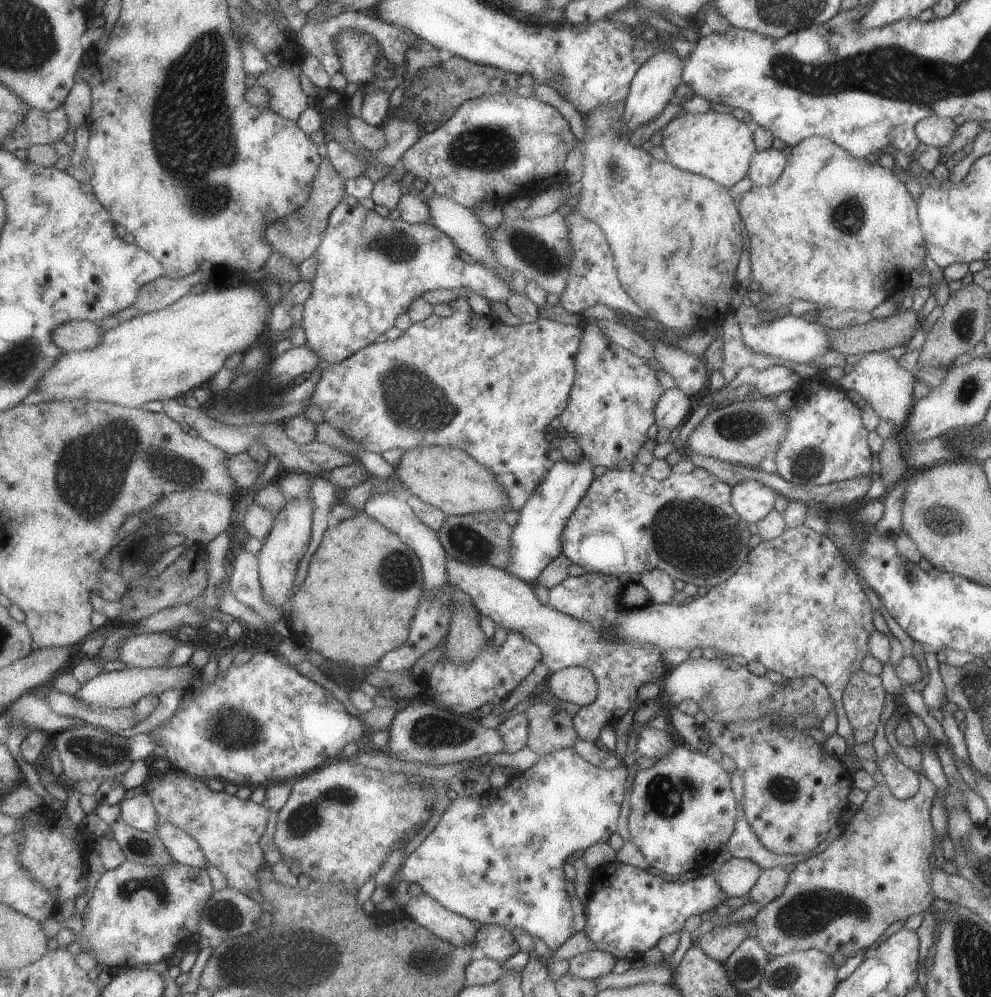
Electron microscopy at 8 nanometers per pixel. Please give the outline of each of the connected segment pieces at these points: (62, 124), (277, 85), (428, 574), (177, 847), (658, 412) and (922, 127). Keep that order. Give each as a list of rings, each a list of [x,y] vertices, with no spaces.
[[[65,108],[53,112],[34,109],[24,124],[4,142],[4,146],[7,151],[14,153],[20,148],[29,150],[36,145],[53,145],[55,142],[64,142],[70,128],[70,117]]]
[[[288,63],[279,67],[272,66],[272,70],[259,76],[258,83],[272,94],[271,108],[290,120],[299,122],[300,117],[310,108],[310,94],[302,78],[290,71]]]
[[[392,492],[380,494],[380,496],[374,496],[372,500],[368,501],[364,512],[371,514],[374,518],[379,519],[380,522],[389,526],[393,531],[396,531],[396,534],[399,534],[412,548],[418,551],[425,570],[426,589],[428,592],[438,592],[440,594],[440,590],[446,584],[451,584],[450,572],[448,572],[449,552],[440,538],[439,531],[430,528],[418,516],[418,513],[412,508],[407,498],[392,494]]]
[[[160,820],[160,826],[154,834],[158,834],[160,838],[164,839],[164,844],[168,846],[168,850],[172,852],[172,856],[177,862],[204,869],[211,864],[200,842],[186,830],[182,830],[180,826],[176,826],[174,822]]]
[[[678,388],[665,389],[655,410],[655,423],[659,429],[683,426],[691,416],[690,397]]]
[[[934,114],[917,122],[915,132],[921,142],[942,150],[946,148],[946,146],[950,144],[950,140],[954,138],[956,128],[958,128],[958,124],[951,118],[942,118]]]

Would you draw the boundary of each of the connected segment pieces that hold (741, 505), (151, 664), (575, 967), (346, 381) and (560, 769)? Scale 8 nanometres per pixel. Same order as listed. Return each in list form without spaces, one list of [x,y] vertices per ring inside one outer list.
[[[748,480],[732,487],[731,502],[736,514],[748,524],[758,522],[774,510],[778,492],[758,480]]]
[[[156,633],[156,634],[134,634],[130,636],[124,646],[122,646],[122,660],[130,668],[151,669],[156,667],[166,667],[174,651],[183,644],[173,633]]]
[[[600,949],[586,951],[570,960],[570,971],[580,978],[595,980],[614,970],[617,958]]]
[[[458,298],[452,301],[452,306],[456,308],[454,316],[443,317],[434,313],[428,320],[415,322],[412,328],[407,330],[399,339],[386,340],[371,344],[360,350],[347,361],[330,365],[327,370],[322,371],[321,381],[317,384],[317,389],[313,397],[306,402],[317,404],[321,407],[325,418],[332,426],[340,428],[346,432],[346,436],[354,438],[356,442],[364,444],[372,452],[383,453],[386,450],[396,450],[404,448],[406,451],[420,446],[444,445],[467,450],[484,464],[488,466],[498,477],[500,484],[504,486],[504,492],[510,496],[510,506],[503,513],[516,511],[521,513],[540,484],[546,480],[548,472],[556,466],[554,460],[550,460],[550,451],[552,451],[550,430],[551,425],[558,416],[562,416],[571,401],[571,394],[578,378],[578,358],[582,346],[582,337],[584,336],[584,326],[574,326],[562,324],[555,320],[541,318],[538,322],[524,323],[518,326],[509,326],[503,324],[495,315],[486,316],[477,313],[470,306],[469,298]]]
[[[567,748],[541,757],[534,768],[519,772],[516,777],[514,782],[494,791],[494,796],[483,794],[452,801],[434,832],[409,856],[399,882],[417,882],[426,894],[452,912],[483,925],[522,928],[545,940],[552,950],[558,950],[578,933],[574,930],[574,908],[566,876],[560,872],[564,872],[574,852],[588,849],[596,842],[608,842],[616,832],[628,770],[624,763],[614,769],[594,766],[575,748]]]

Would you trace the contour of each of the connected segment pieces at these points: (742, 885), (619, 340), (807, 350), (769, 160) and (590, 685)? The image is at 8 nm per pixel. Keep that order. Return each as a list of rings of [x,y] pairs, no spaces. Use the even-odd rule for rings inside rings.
[[[732,857],[713,875],[724,894],[733,897],[748,894],[758,882],[762,871],[762,868],[752,860]]]
[[[603,318],[594,319],[594,324],[600,326],[600,330],[618,346],[626,348],[628,352],[644,359],[656,359],[654,356],[654,346],[650,340],[644,338],[640,333],[633,329],[627,328],[625,324],[604,320]]]
[[[742,303],[735,314],[735,318],[739,322],[744,344],[753,353],[776,357],[784,364],[785,362],[810,363],[815,358],[832,350],[830,348],[830,338],[828,338],[828,328],[818,321],[807,321],[804,315],[791,314],[769,323],[760,322],[756,317],[755,307],[747,307]]]
[[[773,147],[763,151],[757,150],[752,157],[747,175],[750,177],[753,186],[770,186],[782,176],[787,162],[786,154]]]
[[[568,667],[550,676],[551,691],[563,701],[583,707],[599,697],[599,682],[595,674],[584,667]]]

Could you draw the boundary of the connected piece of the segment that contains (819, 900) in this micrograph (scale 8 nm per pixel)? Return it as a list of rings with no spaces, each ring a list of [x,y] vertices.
[[[922,770],[919,772],[919,782],[921,788],[917,791],[916,795],[908,800],[898,800],[898,798],[894,798],[887,783],[876,783],[876,786],[874,786],[870,792],[867,792],[866,800],[858,807],[858,811],[853,815],[852,822],[850,822],[848,826],[843,826],[842,834],[834,840],[826,850],[816,853],[816,856],[807,858],[796,865],[795,870],[788,876],[788,882],[786,882],[784,892],[782,892],[776,900],[760,908],[756,917],[753,918],[757,926],[756,938],[767,954],[781,957],[782,955],[790,954],[790,952],[818,949],[825,952],[828,956],[833,956],[836,952],[841,952],[843,956],[851,957],[854,956],[854,954],[858,954],[858,952],[868,950],[894,922],[898,920],[906,921],[912,914],[922,915],[924,911],[929,910],[928,907],[932,905],[936,897],[934,890],[932,890],[933,865],[930,864],[930,856],[934,853],[936,838],[934,828],[932,828],[930,809],[935,800],[934,796],[936,796],[937,787],[926,777]]]

